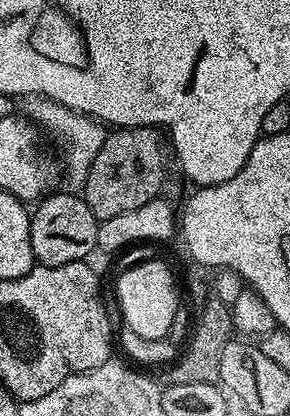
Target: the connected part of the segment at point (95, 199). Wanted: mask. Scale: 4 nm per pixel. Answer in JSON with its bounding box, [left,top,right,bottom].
[82,126,168,221]

